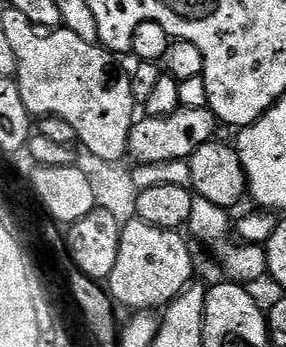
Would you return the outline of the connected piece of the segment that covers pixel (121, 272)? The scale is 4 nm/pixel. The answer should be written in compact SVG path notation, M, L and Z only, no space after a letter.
M138 220L124 221L122 227L117 265L109 279L112 299L120 307L128 306L128 311L131 312L155 312L170 306L177 295L192 285L194 279L191 277L195 274L195 262L187 247L188 239L183 239L184 235L178 230L153 228L153 224Z

